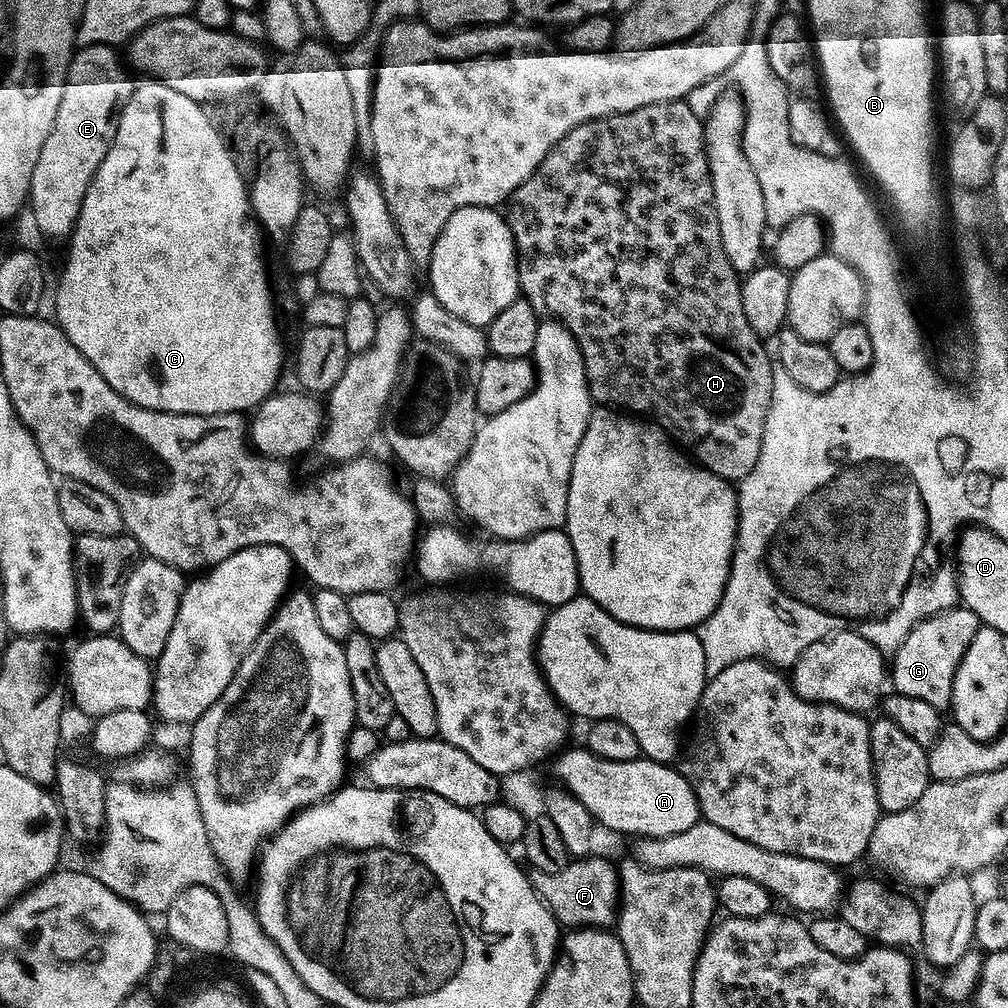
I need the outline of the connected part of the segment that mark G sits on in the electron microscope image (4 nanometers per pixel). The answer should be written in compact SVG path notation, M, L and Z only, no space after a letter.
M957 606L949 611L941 612L930 620L923 620L914 631L907 636L901 648L897 648L890 660L890 684L893 689L907 696L922 698L922 702L930 702L930 706L944 710L952 703L952 679L974 638L976 631L982 627L980 619L968 608Z

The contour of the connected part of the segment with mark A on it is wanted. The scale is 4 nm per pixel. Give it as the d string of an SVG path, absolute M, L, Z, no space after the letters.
M584 746L565 747L555 760L556 776L560 779L557 781L576 795L599 827L601 824L612 832L637 832L635 835L640 838L669 836L690 830L690 826L702 819L698 798L690 782L668 764L647 758L630 762L599 760Z

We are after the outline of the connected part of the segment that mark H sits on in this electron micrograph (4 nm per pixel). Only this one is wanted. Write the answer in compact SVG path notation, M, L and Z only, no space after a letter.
M687 99L651 104L638 110L579 124L548 151L534 174L530 174L530 178L526 178L526 182L516 188L510 197L511 204L512 209L506 212L506 219L512 226L512 236L516 240L516 262L520 269L523 299L530 302L537 314L563 322L575 336L584 359L588 393L592 395L593 401L600 406L611 406L651 418L685 453L690 454L695 463L709 468L726 481L745 480L754 470L762 450L764 427L772 401L774 360L769 349L768 352L764 349L765 341L746 322L740 293L742 280L730 266L726 250L722 250L708 149L704 146L704 120L694 114L694 110L690 110Z

